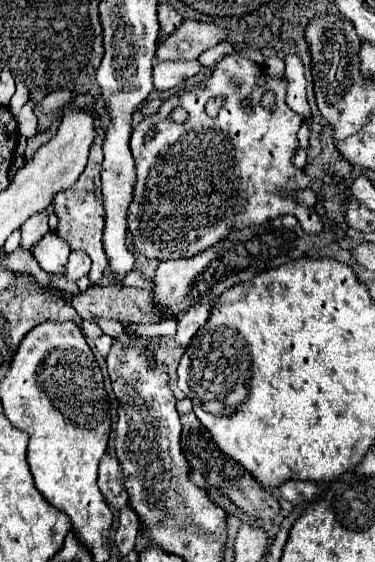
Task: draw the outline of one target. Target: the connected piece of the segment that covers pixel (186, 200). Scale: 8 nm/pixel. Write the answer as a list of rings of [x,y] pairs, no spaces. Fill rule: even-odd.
[[[238,54],[224,56],[212,70],[212,76],[198,88],[184,92],[182,96],[166,98],[160,110],[152,116],[146,116],[132,130],[130,136],[130,150],[136,162],[136,184],[134,184],[134,202],[130,202],[126,222],[128,222],[128,232],[132,234],[134,240],[134,248],[142,256],[156,260],[182,258],[184,246],[186,246],[186,256],[196,256],[198,252],[204,252],[206,248],[218,244],[218,240],[222,240],[222,236],[228,236],[236,226],[246,228],[254,224],[264,224],[284,214],[296,216],[306,234],[318,234],[322,224],[320,216],[312,212],[308,206],[300,204],[298,200],[282,196],[282,190],[286,194],[292,194],[300,188],[310,186],[310,178],[302,170],[292,166],[292,154],[300,146],[298,144],[300,126],[302,126],[302,116],[296,114],[286,104],[286,80],[278,76],[266,76],[260,64],[248,58],[238,58]],[[232,78],[240,82],[238,88],[234,88]],[[266,88],[274,90],[276,94],[274,112],[268,112],[260,106],[260,96]],[[216,96],[222,96],[226,104],[220,108],[216,118],[210,118],[204,112],[204,106],[210,98]],[[178,106],[184,108],[190,116],[184,124],[170,122],[170,112]],[[148,128],[156,128],[156,134],[150,142],[144,142]]]

